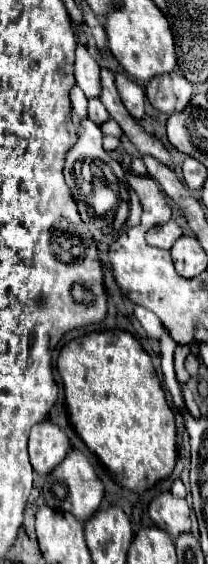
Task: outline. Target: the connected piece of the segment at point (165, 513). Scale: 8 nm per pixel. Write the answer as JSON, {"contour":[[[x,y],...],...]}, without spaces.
{"contour":[[[161,492],[157,494],[151,504],[149,504],[149,516],[159,526],[165,530],[171,538],[181,534],[181,530],[191,528],[191,508],[185,498],[173,496],[171,492]]]}

